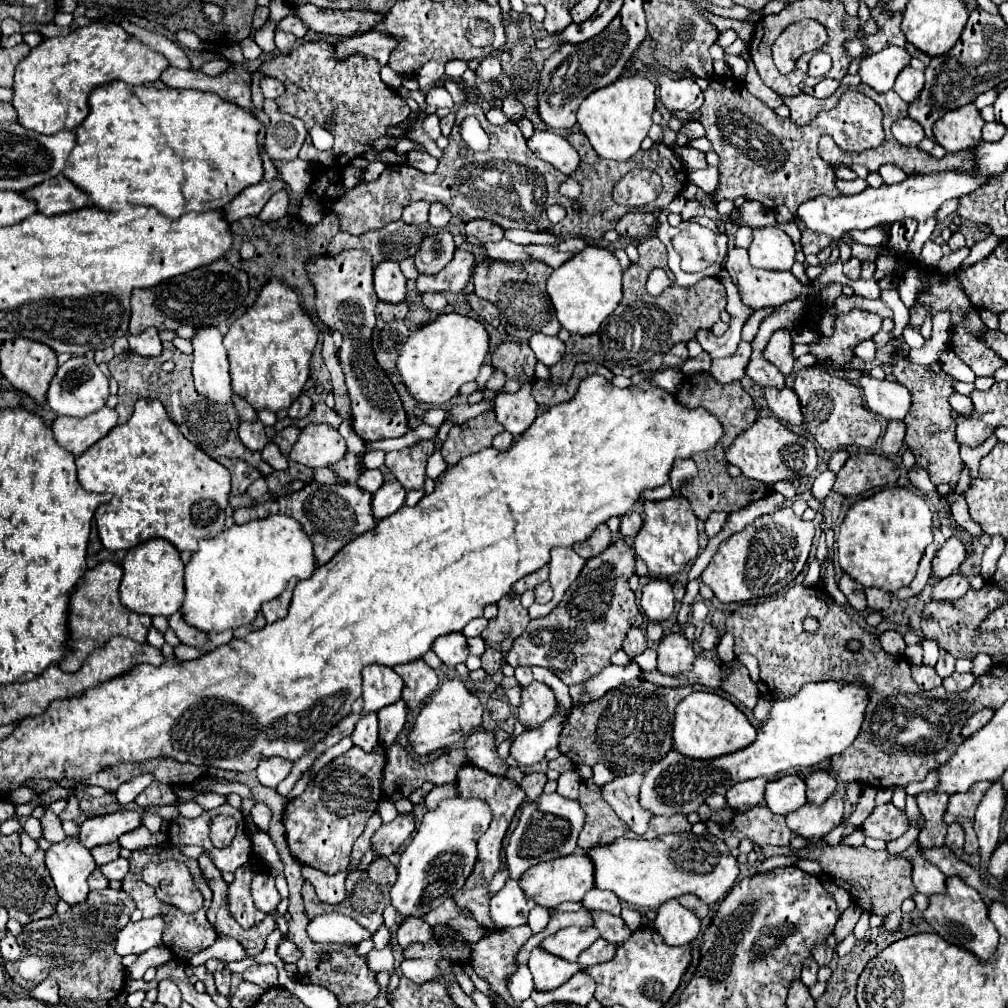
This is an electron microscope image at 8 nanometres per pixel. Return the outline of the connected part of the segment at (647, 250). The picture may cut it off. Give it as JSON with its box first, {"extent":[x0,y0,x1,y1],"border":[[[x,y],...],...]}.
{"extent":[550,237,726,381],"border":[[[650,237],[638,243],[638,253],[638,263],[630,265],[630,269],[624,271],[624,297],[616,311],[608,317],[608,321],[604,321],[602,333],[594,333],[588,337],[572,335],[566,343],[566,355],[562,357],[562,361],[550,367],[552,381],[568,381],[572,377],[574,365],[584,359],[602,359],[604,367],[608,367],[612,375],[624,377],[658,371],[662,365],[660,357],[668,353],[674,343],[686,343],[694,339],[696,329],[710,329],[720,319],[720,313],[726,309],[726,291],[718,277],[702,279],[692,287],[678,287],[672,283],[658,297],[652,297],[646,291],[646,279],[650,271],[660,267],[666,271],[668,277],[672,277],[666,263],[666,249],[658,237]]]}

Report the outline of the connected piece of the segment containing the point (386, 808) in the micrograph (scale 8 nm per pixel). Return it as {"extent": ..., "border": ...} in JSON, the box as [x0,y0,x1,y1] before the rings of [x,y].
{"extent":[376,799,398,823],"border":[[[382,799],[382,801],[378,803],[376,813],[382,817],[382,821],[384,821],[384,823],[392,821],[392,817],[396,817],[396,815],[398,815],[398,811],[396,811],[396,807],[394,807],[394,803],[392,803],[390,799]]]}

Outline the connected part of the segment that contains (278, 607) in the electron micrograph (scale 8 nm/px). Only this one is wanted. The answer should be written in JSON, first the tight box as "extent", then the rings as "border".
{"extent":[262,579,298,623],"border":[[[292,579],[288,583],[288,587],[284,589],[284,593],[280,593],[280,597],[276,597],[276,599],[272,599],[272,601],[268,601],[268,603],[262,605],[262,613],[264,613],[264,617],[266,617],[268,623],[274,623],[274,621],[286,617],[288,607],[290,607],[290,599],[292,599],[292,591],[294,591],[296,583],[298,581]]]}

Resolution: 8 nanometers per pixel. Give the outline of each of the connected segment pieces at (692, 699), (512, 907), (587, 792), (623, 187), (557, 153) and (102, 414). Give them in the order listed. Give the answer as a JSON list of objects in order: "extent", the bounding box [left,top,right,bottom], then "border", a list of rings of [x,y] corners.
[{"extent":[672,691,756,761],"border":[[[694,691],[686,699],[682,699],[680,705],[676,707],[672,749],[684,757],[704,759],[704,761],[718,759],[752,745],[754,739],[756,739],[756,729],[750,725],[746,715],[740,709],[736,709],[734,703],[716,693]]]},{"extent":[490,879,528,929],"border":[[[508,879],[506,885],[490,899],[490,919],[496,929],[518,927],[528,921],[528,901],[514,879]]]},{"extent":[578,779,632,851],"border":[[[592,779],[580,783],[580,807],[586,813],[584,827],[578,837],[580,851],[592,845],[614,841],[616,837],[632,837],[630,829],[612,813],[612,807],[604,801],[600,787]]]},{"extent":[614,169,662,207],"border":[[[632,169],[614,187],[614,201],[626,207],[644,207],[652,203],[662,189],[658,173],[648,169]]]},{"extent":[528,129,580,175],"border":[[[550,129],[534,133],[534,137],[528,141],[528,147],[542,161],[552,163],[552,167],[556,167],[564,175],[570,175],[578,169],[578,163],[580,163],[578,151],[562,135],[554,133]]]},{"extent":[52,407,118,457],"border":[[[102,407],[86,417],[56,417],[52,431],[60,447],[68,449],[76,457],[82,455],[92,443],[100,441],[110,429],[118,425],[116,409]]]}]

